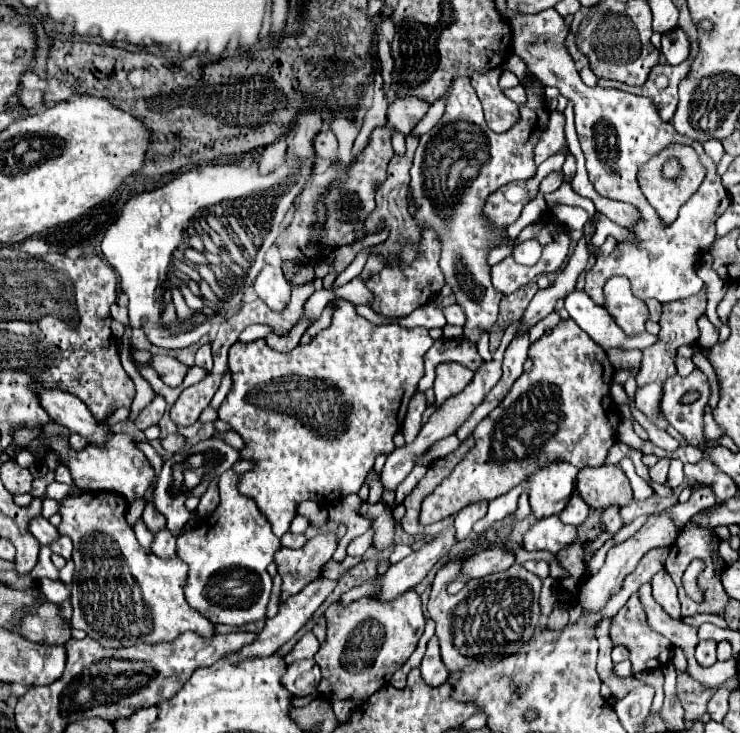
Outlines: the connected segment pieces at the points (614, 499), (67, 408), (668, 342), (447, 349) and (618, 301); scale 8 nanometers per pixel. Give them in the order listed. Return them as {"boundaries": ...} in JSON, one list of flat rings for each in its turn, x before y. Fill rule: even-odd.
{"boundaries":[[[613,464,581,468,577,476,577,492,591,508,607,508,611,504,625,506,633,500,627,476]],[[37,390,37,396,49,418,59,426,65,426,69,432,77,432,97,444,109,434,105,426,97,424,93,414,89,414,89,408,77,396,67,394,65,390]],[[705,288,701,290,701,294,695,294,693,298,663,304,663,314,661,314,661,320,659,320,661,330,657,334,657,342,643,350,643,362,641,362,641,370,637,374,637,386,645,386,645,384,651,384,651,382,665,382,667,378,677,374,674,364,677,348,679,346,691,346,699,340,697,320,705,314,705,308,707,308]],[[465,338,435,340,435,344,425,354,425,376,419,382,419,392,427,392,429,388,433,388,435,368,443,362,459,362,461,366,467,366,475,372,483,364,483,358,479,356,477,346,465,342]],[[609,278,605,284,605,298,607,312,611,312,613,320,617,322,617,326,623,328,625,334,633,336,645,330,645,320,649,318,647,306,643,300,633,296,627,278]]]}

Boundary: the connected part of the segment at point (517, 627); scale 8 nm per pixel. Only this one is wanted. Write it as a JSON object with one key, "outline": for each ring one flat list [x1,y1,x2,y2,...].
{"outline":[[455,560,439,568,431,596,429,616,437,624,435,636,441,644,441,656,451,672,459,672,473,662,499,662,529,642,539,622,539,592,541,580,527,572,521,564,513,564,505,572,497,572,479,580,471,580,461,592,447,594,447,584,461,570,463,560]]}

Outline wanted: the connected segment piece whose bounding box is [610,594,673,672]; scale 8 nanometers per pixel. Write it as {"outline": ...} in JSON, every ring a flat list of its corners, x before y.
{"outline":[[633,594,633,598,629,598,627,606,623,606,623,610,611,620,610,637,617,646,625,646,629,650,629,660,631,660,633,672,663,668,671,660,673,644,665,636,651,630,647,623,645,610,641,606,639,594]]}

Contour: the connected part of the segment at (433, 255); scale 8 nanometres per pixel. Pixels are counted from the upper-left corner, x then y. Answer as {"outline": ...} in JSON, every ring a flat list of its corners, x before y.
{"outline":[[421,228,421,250,425,250,425,254,421,258,417,258,417,262,413,262,413,266,405,266,405,270,393,270,393,266,385,266,381,272,369,276,367,288,373,294,371,308,377,314,381,314,389,320,405,318,415,308,427,304,445,286,445,278,443,278,443,272,439,268,441,240,433,228]]}

